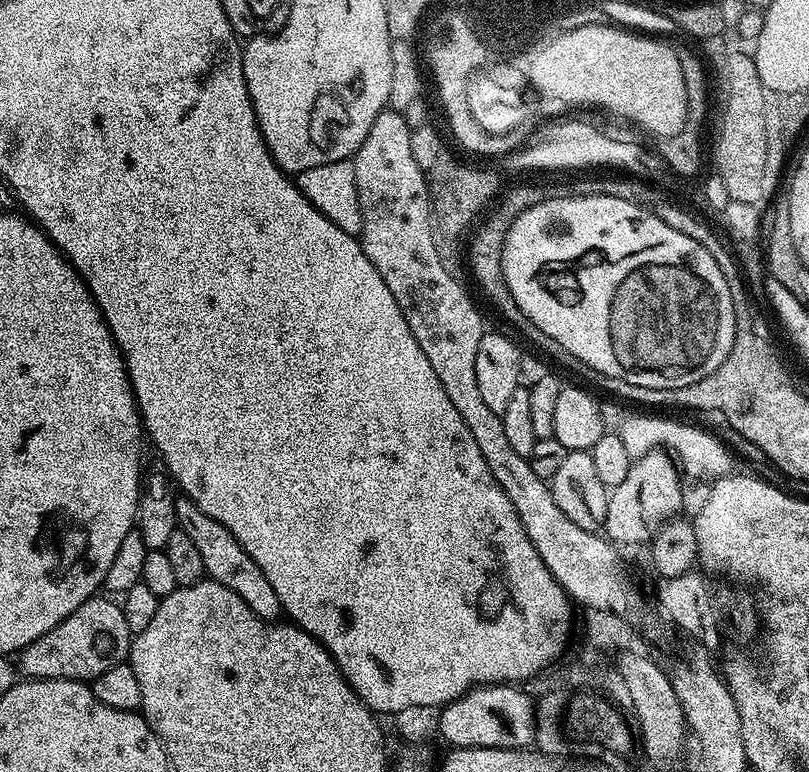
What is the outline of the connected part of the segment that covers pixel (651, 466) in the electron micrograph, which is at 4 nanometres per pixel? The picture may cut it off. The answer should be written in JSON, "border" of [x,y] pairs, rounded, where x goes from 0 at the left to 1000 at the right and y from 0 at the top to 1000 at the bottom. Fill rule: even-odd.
{"border":[[[803,583],[796,591],[786,591],[779,604],[779,614],[774,614],[770,624],[752,639],[752,659],[745,683],[750,698],[768,706],[800,706],[844,655],[845,632],[841,628],[841,622],[843,623],[842,608],[824,584]]]}

